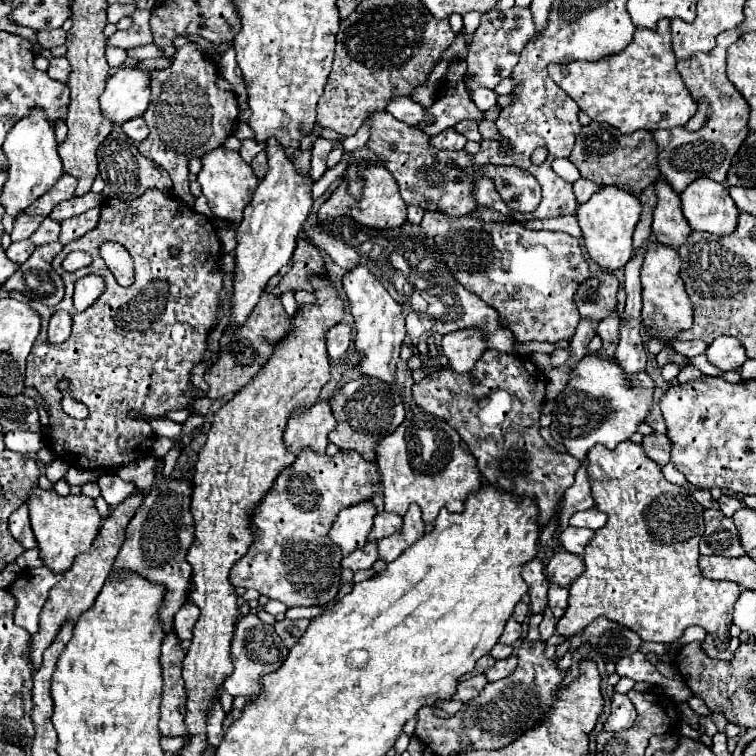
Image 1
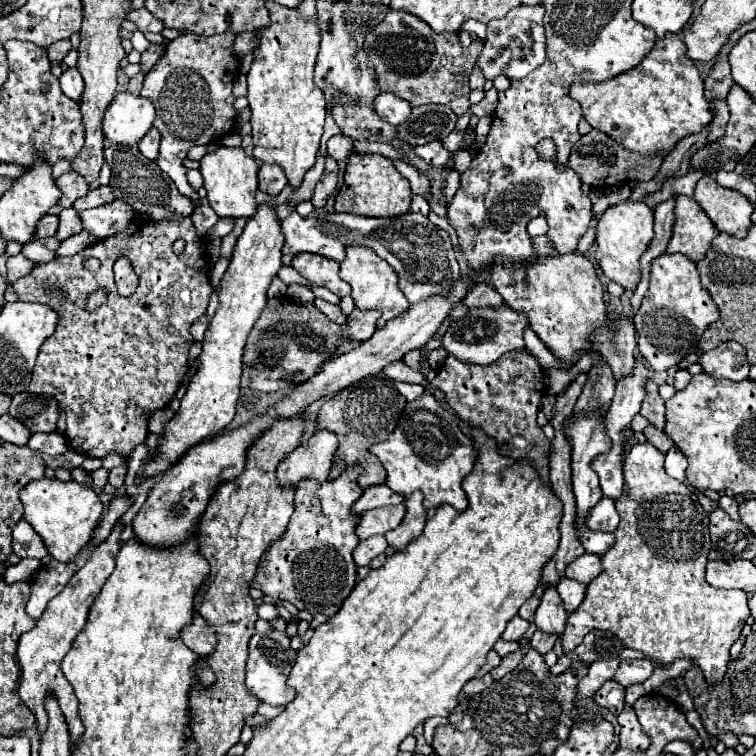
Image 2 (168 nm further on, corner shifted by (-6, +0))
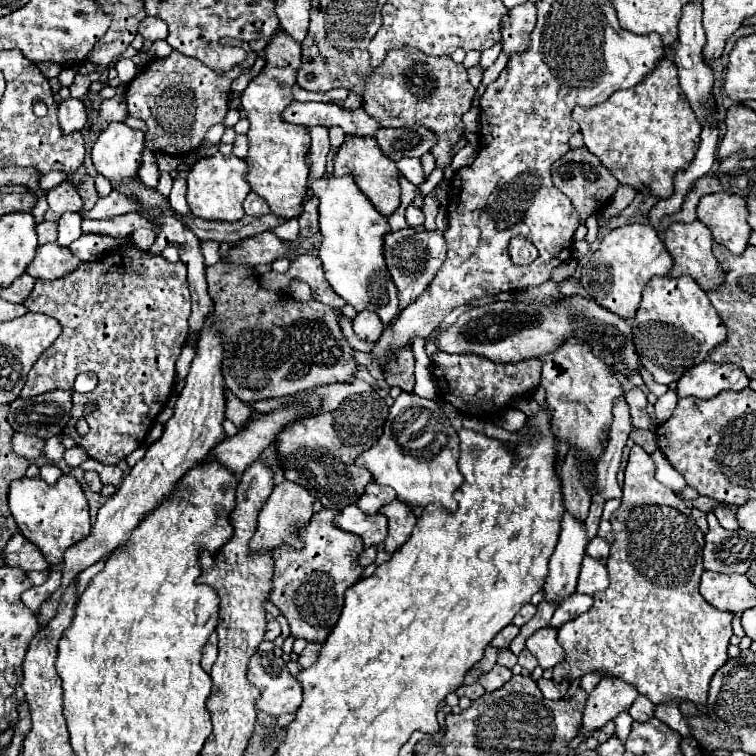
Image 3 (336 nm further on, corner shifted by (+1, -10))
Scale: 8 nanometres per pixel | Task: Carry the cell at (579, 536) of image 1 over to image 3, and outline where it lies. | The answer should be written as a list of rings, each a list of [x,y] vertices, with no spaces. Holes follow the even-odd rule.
[[[596,536],[596,538],[586,546],[586,554],[592,556],[592,558],[596,558],[596,560],[600,560],[600,562],[606,562],[608,550],[610,550],[608,542],[606,542],[604,538],[600,538],[600,536]]]

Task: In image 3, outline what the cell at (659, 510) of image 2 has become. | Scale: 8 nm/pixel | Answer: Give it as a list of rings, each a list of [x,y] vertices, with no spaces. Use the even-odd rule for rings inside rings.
[[[632,446],[630,450],[630,458],[628,458],[628,466],[626,466],[626,478],[624,478],[624,496],[622,496],[622,506],[618,508],[618,512],[612,514],[610,522],[612,522],[612,528],[614,528],[614,544],[610,546],[610,556],[608,556],[608,574],[610,574],[610,586],[604,590],[604,592],[596,592],[594,594],[594,606],[580,614],[576,620],[564,624],[560,630],[558,630],[558,642],[560,646],[564,648],[566,652],[566,658],[554,668],[554,682],[560,684],[562,680],[576,680],[576,678],[582,678],[584,674],[588,672],[598,672],[600,676],[614,676],[614,678],[620,678],[628,684],[632,684],[640,696],[646,696],[652,704],[670,704],[670,702],[680,702],[680,700],[688,700],[688,702],[694,702],[700,706],[700,712],[706,710],[706,696],[708,696],[708,686],[710,686],[710,680],[714,676],[714,672],[724,666],[724,662],[728,660],[728,654],[726,654],[726,648],[728,648],[728,640],[732,636],[732,614],[730,612],[720,612],[716,610],[714,606],[710,606],[698,592],[698,584],[700,584],[700,574],[702,574],[702,546],[704,546],[704,534],[698,530],[692,514],[690,514],[690,508],[686,506],[686,502],[674,494],[672,490],[668,490],[668,486],[660,484],[656,478],[654,478],[654,472],[656,472],[656,466],[654,466],[654,460],[650,458],[650,454],[646,454],[640,446]]]

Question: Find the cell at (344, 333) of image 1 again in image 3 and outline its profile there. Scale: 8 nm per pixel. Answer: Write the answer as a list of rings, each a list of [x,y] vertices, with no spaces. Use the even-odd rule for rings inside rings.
[[[362,310],[358,312],[358,316],[352,320],[354,324],[354,332],[368,342],[376,342],[380,338],[380,334],[384,332],[384,324],[380,322],[380,316],[372,310]]]

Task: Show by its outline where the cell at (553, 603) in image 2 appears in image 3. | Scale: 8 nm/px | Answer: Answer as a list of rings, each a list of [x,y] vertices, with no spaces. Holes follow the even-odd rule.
[[[546,626],[546,628],[538,630],[534,636],[530,636],[526,642],[526,648],[536,656],[538,666],[542,670],[554,668],[564,658],[564,650],[556,640],[556,630],[550,626]]]

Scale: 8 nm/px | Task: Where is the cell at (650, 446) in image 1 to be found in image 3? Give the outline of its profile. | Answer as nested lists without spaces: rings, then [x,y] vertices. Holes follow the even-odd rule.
[[[632,430],[632,434],[630,434],[630,440],[634,442],[634,444],[638,444],[638,446],[642,446],[648,454],[652,454],[658,446],[656,446],[656,436],[654,436],[654,432],[652,430]]]

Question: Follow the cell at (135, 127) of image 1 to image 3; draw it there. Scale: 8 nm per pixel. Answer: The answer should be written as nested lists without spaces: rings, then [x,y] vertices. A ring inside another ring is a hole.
[[[144,150],[142,166],[140,166],[138,178],[142,180],[144,186],[148,186],[148,188],[156,188],[156,184],[158,184],[158,176],[160,176],[160,170],[158,170],[158,164],[156,164],[156,156],[154,156],[154,152]]]

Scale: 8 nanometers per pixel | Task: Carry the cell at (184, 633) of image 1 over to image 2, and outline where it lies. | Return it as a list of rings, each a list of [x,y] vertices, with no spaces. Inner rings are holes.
[[[193,612],[191,624],[181,630],[181,640],[199,656],[207,656],[215,648],[215,632],[207,626],[199,612]]]

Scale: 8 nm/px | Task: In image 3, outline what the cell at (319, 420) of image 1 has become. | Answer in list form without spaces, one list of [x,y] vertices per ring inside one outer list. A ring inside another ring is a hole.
[[[282,482],[278,484],[270,498],[266,500],[266,504],[262,506],[260,514],[258,514],[258,528],[250,540],[250,550],[254,554],[258,552],[272,552],[280,546],[294,546],[298,548],[300,546],[300,540],[298,540],[298,530],[304,528],[310,518],[312,518],[312,496],[308,494],[306,488],[294,484],[294,482]]]

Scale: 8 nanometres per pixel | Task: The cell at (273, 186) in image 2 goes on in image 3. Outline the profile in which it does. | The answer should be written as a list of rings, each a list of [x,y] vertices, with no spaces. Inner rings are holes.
[[[250,192],[244,200],[244,212],[248,216],[264,216],[264,214],[270,214],[270,208],[266,202],[262,202],[260,196],[256,196],[254,192]]]

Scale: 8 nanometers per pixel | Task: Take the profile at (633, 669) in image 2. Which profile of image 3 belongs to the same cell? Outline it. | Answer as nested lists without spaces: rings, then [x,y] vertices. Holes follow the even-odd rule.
[[[602,678],[586,700],[580,736],[592,736],[604,724],[614,720],[620,712],[626,712],[636,698],[638,692],[628,682],[616,678]]]

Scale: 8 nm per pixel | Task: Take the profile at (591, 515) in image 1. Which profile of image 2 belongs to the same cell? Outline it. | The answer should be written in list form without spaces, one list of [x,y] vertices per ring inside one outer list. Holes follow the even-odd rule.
[[[601,498],[585,518],[585,526],[589,530],[603,530],[613,532],[619,524],[619,514],[615,510],[615,502],[611,498]]]

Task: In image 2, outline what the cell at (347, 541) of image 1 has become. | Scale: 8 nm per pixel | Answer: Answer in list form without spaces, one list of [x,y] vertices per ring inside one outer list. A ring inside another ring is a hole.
[[[379,484],[379,486],[371,486],[363,492],[363,496],[351,506],[351,514],[359,518],[365,510],[385,508],[385,506],[393,506],[393,504],[401,504],[401,502],[403,502],[401,494],[391,492],[391,488],[387,488],[387,484]]]

